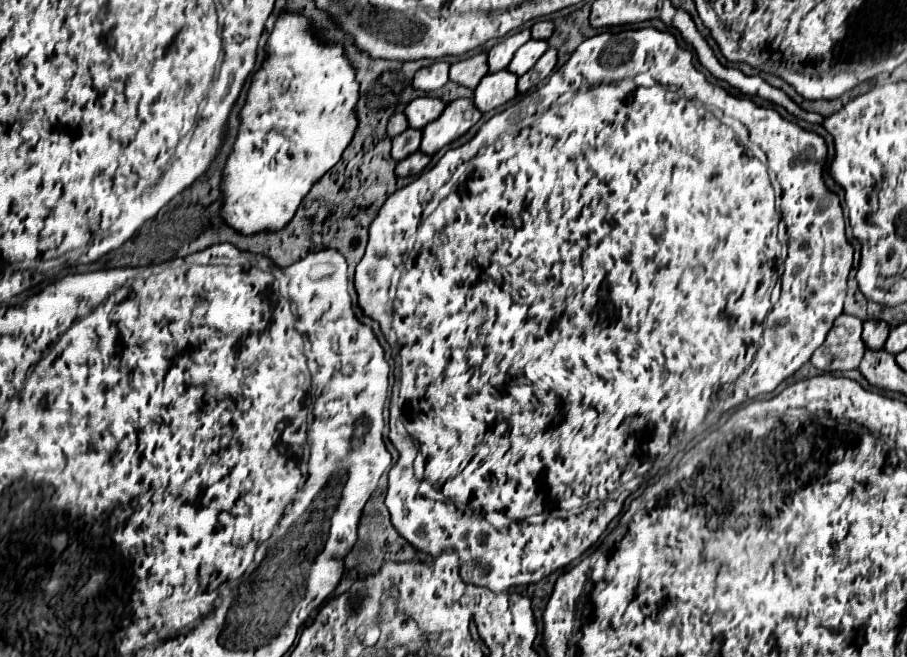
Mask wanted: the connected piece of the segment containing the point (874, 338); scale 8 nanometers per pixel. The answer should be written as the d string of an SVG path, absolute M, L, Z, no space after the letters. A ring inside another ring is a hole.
M866 320L864 330L862 330L862 340L870 350L880 350L880 348L884 348L888 332L890 332L890 326L886 322Z

